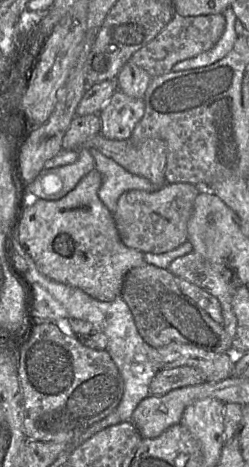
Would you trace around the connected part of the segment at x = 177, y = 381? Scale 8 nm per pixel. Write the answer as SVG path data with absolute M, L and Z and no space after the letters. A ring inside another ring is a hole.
M193 367L159 370L150 383L149 394L163 396L172 390L195 386L204 382L204 375L200 370Z

